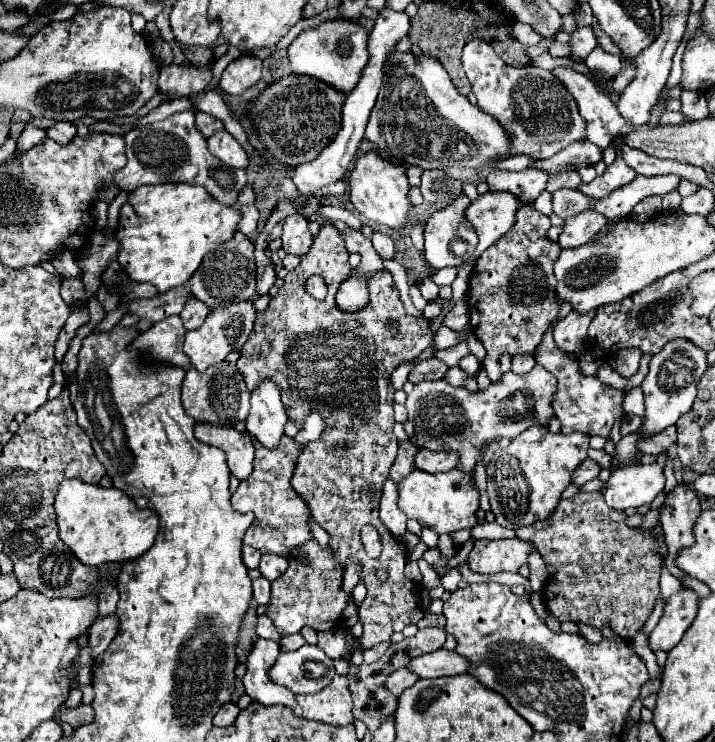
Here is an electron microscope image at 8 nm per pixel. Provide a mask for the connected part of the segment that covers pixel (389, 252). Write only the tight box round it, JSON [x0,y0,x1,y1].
[371,232,395,260]

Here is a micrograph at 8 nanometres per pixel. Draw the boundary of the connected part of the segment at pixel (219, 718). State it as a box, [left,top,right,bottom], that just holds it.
[213,702,239,726]

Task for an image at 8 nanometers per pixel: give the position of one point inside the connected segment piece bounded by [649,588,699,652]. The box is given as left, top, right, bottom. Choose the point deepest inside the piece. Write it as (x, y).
(681, 608)

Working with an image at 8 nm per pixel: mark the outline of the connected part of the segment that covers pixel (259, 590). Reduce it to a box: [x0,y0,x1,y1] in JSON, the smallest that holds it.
[251,576,271,604]

